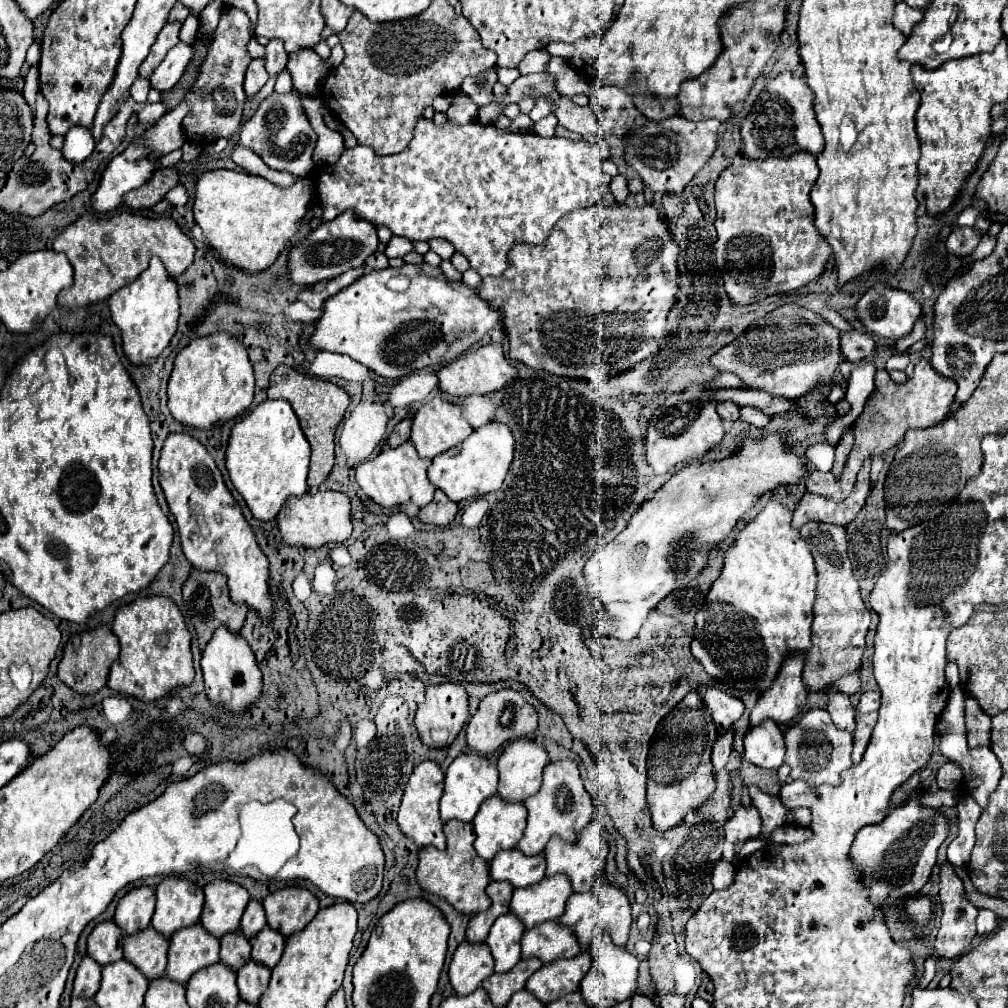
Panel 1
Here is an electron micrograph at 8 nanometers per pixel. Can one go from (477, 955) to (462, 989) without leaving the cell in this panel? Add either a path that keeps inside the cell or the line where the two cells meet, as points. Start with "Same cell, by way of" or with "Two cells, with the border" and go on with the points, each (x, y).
Same cell, by way of (462, 988)

